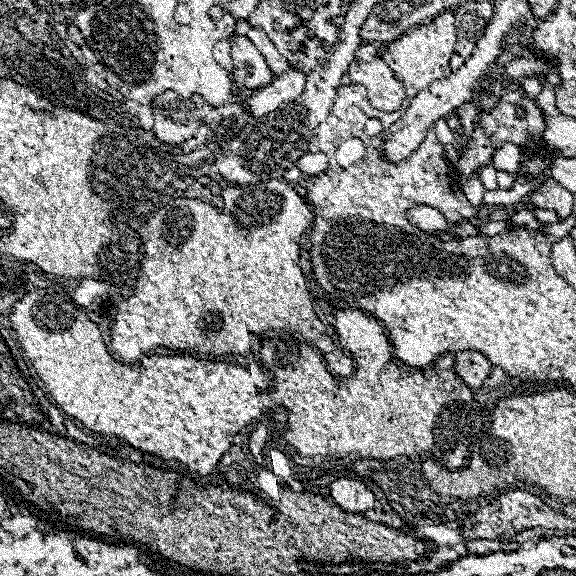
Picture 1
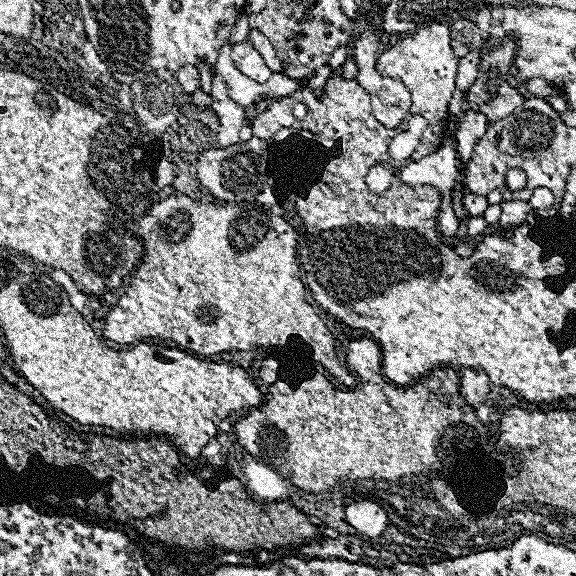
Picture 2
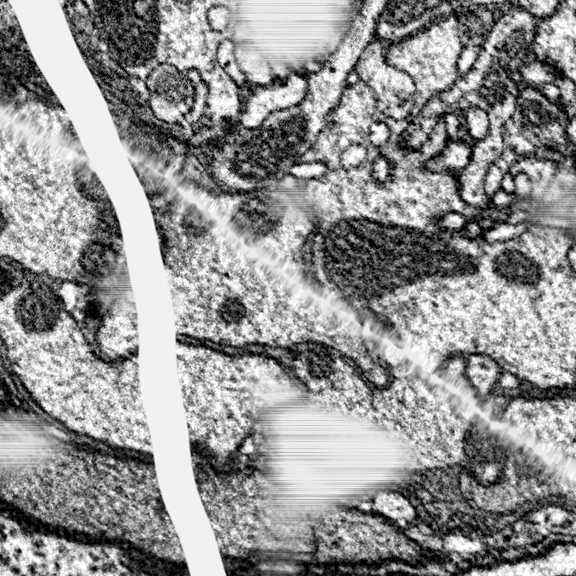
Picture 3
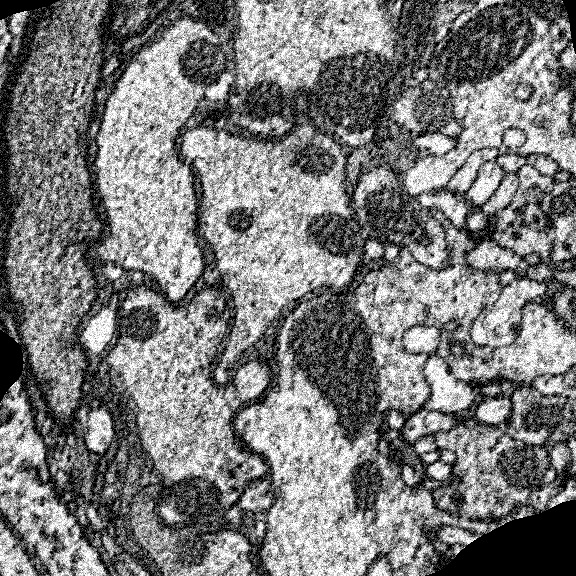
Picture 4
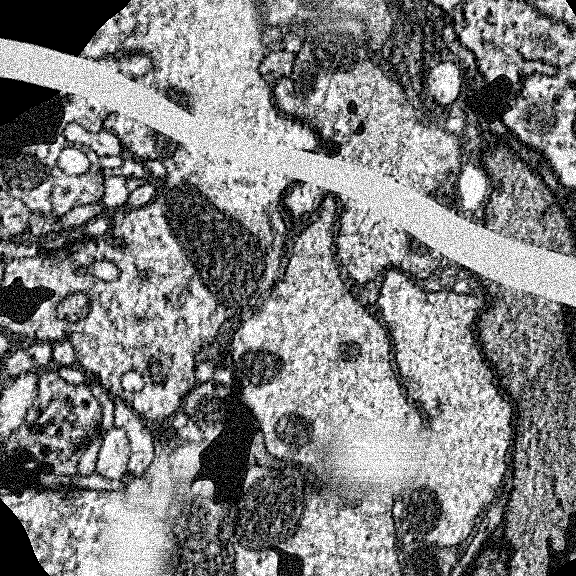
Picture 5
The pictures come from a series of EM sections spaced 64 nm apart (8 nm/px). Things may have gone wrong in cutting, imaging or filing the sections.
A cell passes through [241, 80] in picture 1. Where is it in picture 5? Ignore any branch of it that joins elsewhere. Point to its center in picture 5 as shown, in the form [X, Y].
[112, 457]

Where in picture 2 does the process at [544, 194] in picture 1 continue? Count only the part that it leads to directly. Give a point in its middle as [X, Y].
[539, 143]

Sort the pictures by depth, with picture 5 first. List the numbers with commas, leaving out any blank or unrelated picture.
5, 2, 4, 3, 1

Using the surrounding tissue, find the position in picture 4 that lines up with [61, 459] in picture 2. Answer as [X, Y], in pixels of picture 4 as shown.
[53, 128]

